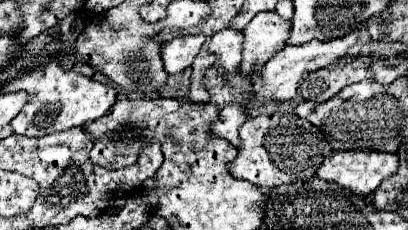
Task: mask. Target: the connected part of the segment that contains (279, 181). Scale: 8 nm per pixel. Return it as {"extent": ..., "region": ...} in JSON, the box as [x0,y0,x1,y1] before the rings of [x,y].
{"extent":[230,112,332,190],"region":[[[290,112],[248,118],[240,126],[240,138],[242,144],[238,146],[238,158],[230,164],[230,172],[232,176],[248,180],[254,186],[266,190],[310,180],[320,168],[322,160],[332,152],[324,134],[316,126]]]}

